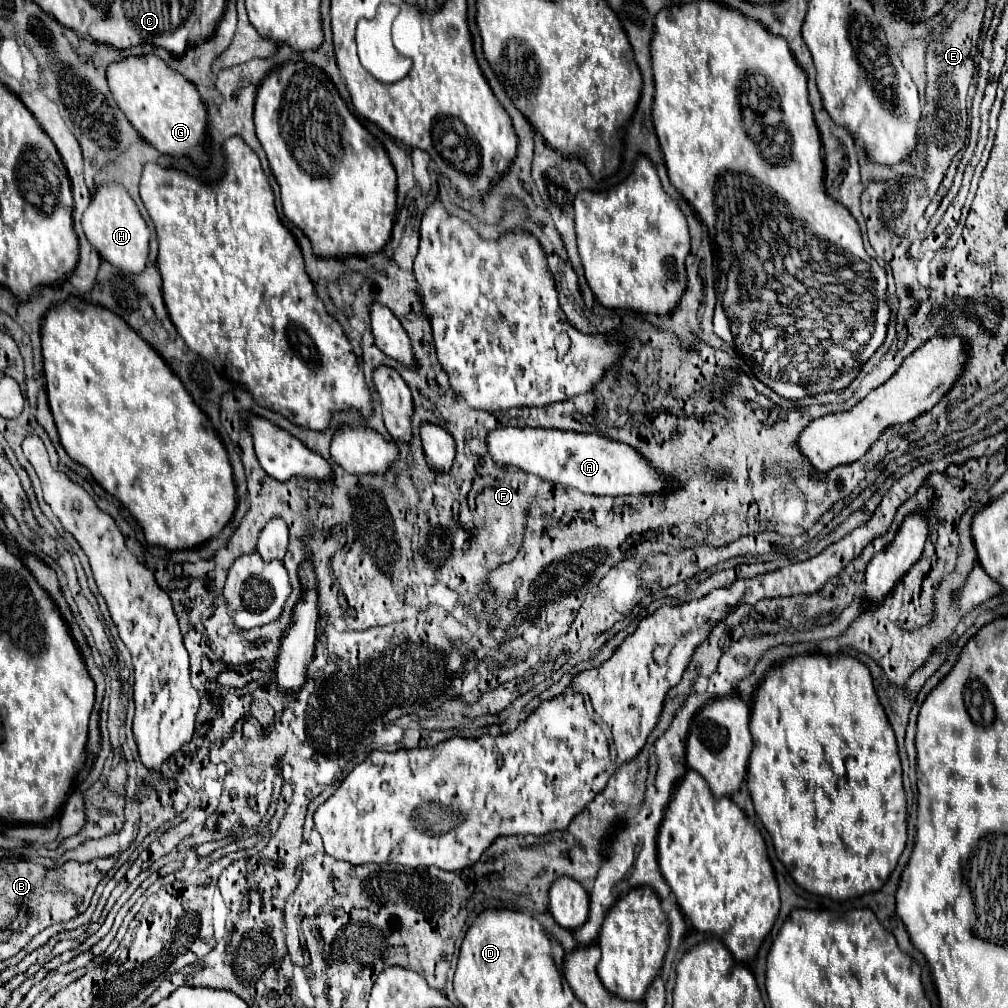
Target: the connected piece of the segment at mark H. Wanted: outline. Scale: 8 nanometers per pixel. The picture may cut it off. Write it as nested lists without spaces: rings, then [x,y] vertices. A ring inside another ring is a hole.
[[[113,182],[97,190],[89,208],[83,212],[83,230],[89,242],[101,254],[101,258],[107,260],[111,266],[119,268],[121,272],[129,272],[129,274],[139,274],[145,270],[151,232],[143,216],[139,214],[135,202],[131,200],[131,196],[121,184]]]

